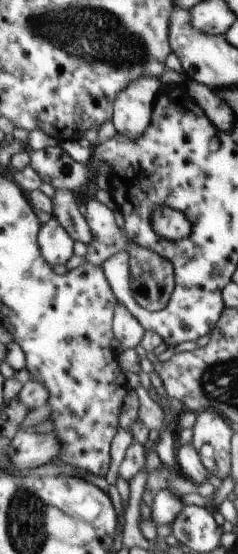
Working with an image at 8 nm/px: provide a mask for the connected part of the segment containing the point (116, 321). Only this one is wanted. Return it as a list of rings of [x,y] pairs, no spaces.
[[[121,303],[114,308],[113,328],[118,344],[126,349],[138,346],[145,333],[144,326],[136,320],[135,314]]]

